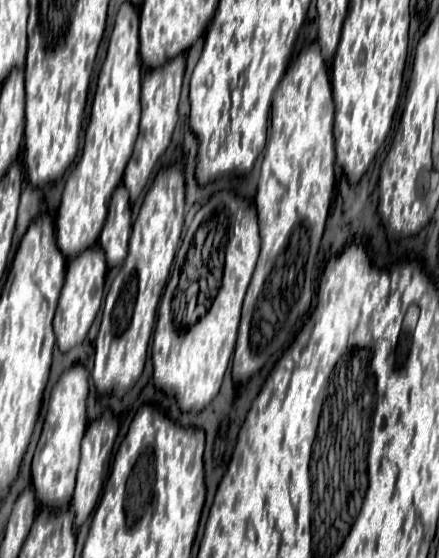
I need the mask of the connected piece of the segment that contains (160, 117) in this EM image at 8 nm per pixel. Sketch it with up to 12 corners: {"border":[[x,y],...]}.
{"border":[[185,57],[141,83],[141,123],[123,185],[143,191],[177,125]]}

